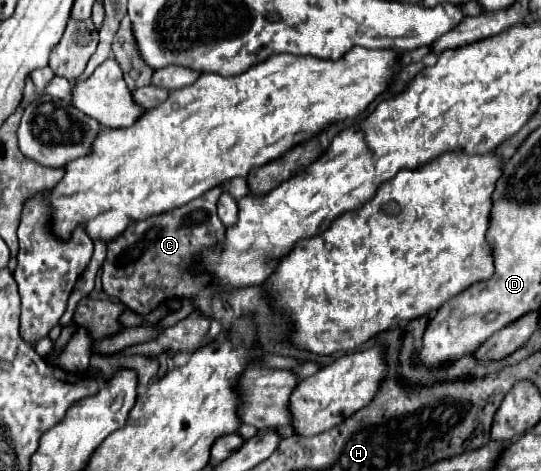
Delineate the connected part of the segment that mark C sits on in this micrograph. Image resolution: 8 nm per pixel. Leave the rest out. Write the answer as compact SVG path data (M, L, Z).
M222 187L210 189L180 209L130 225L116 241L110 241L108 255L102 265L104 291L110 297L120 299L138 315L148 315L166 299L192 297L200 293L208 285L210 277L192 275L188 267L198 251L224 239L224 225L216 213L216 201L222 191Z

